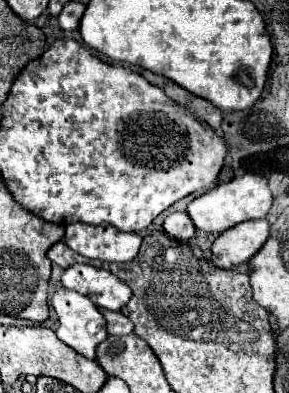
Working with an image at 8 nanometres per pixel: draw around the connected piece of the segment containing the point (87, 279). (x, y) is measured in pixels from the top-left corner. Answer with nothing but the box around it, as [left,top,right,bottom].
[62,264,132,312]

